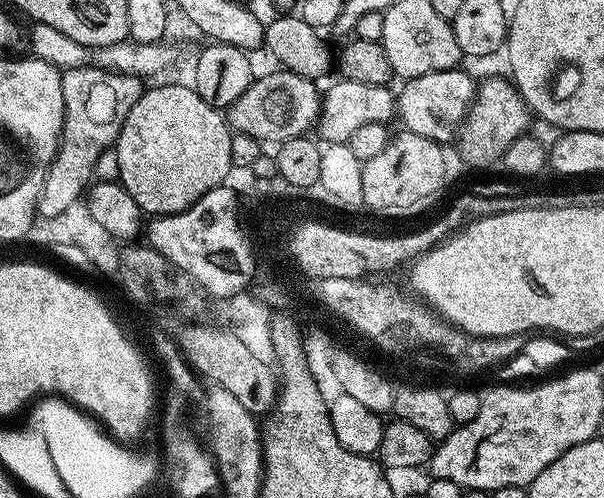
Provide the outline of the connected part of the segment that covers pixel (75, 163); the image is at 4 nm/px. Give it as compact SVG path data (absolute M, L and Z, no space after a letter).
M85 66L63 69L64 129L60 135L60 148L56 151L56 159L48 168L44 189L38 201L38 212L41 217L51 218L62 214L71 203L79 201L85 195L86 189L93 183L98 158L102 158L102 154L115 145L130 110L134 110L134 102L138 102L138 98L146 91L145 85L140 84L143 84L141 77L131 76L125 72L114 72L110 68Z

